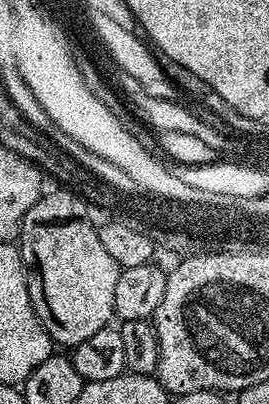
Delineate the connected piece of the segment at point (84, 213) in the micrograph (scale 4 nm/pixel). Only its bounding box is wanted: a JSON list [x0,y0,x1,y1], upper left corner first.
[19,190,121,345]

